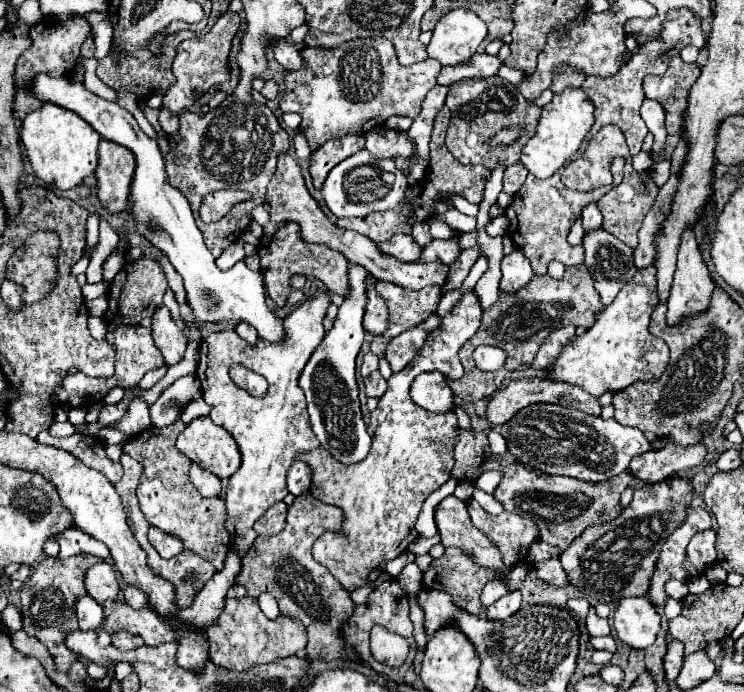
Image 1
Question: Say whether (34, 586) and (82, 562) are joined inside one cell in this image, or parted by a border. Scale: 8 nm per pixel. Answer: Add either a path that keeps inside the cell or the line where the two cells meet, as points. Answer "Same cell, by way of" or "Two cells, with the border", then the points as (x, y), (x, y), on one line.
Same cell, by way of (50, 576), (71, 566)

